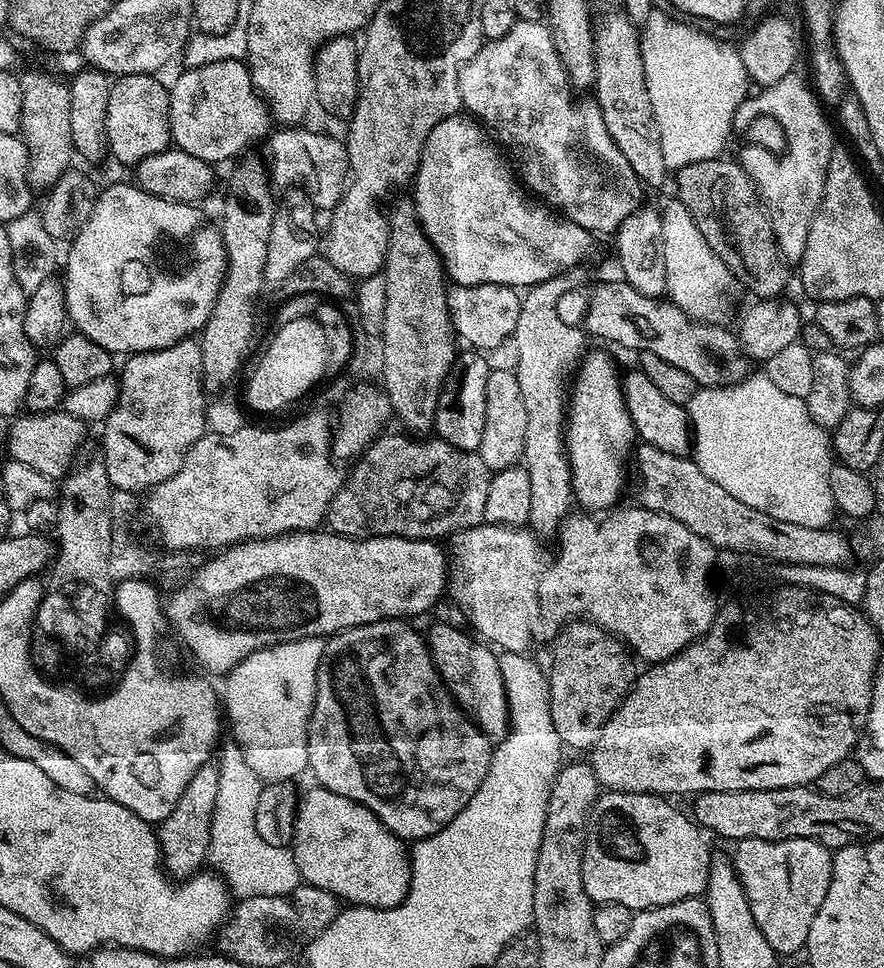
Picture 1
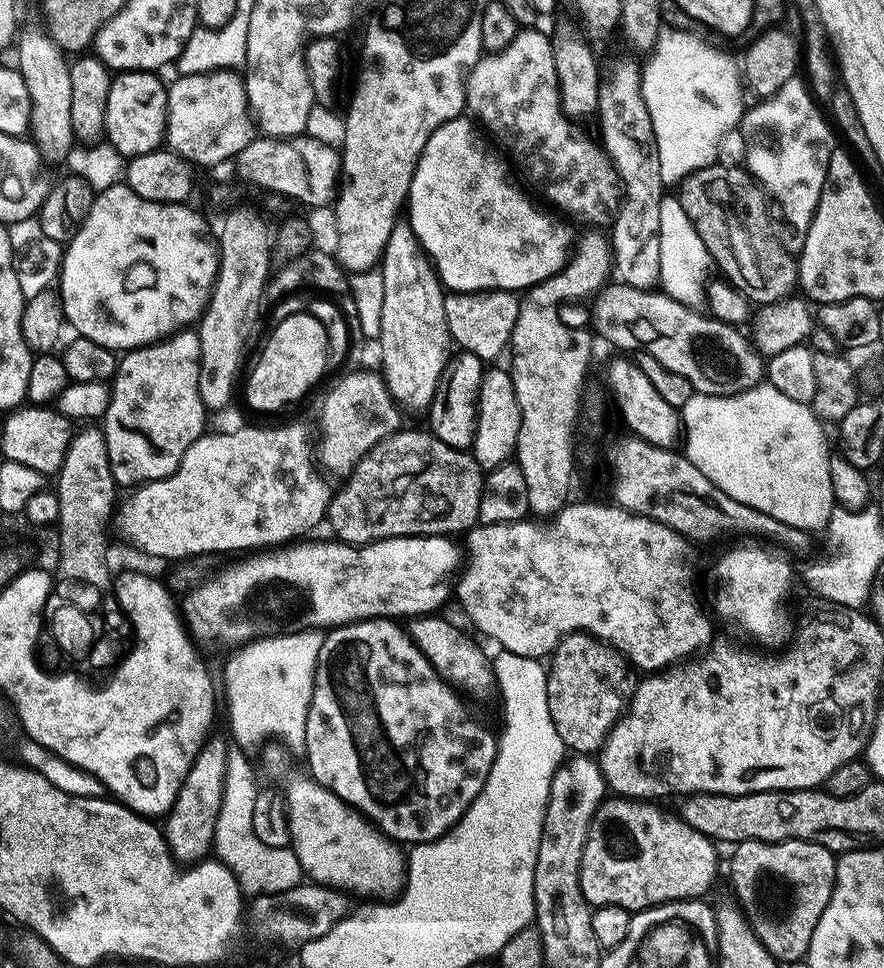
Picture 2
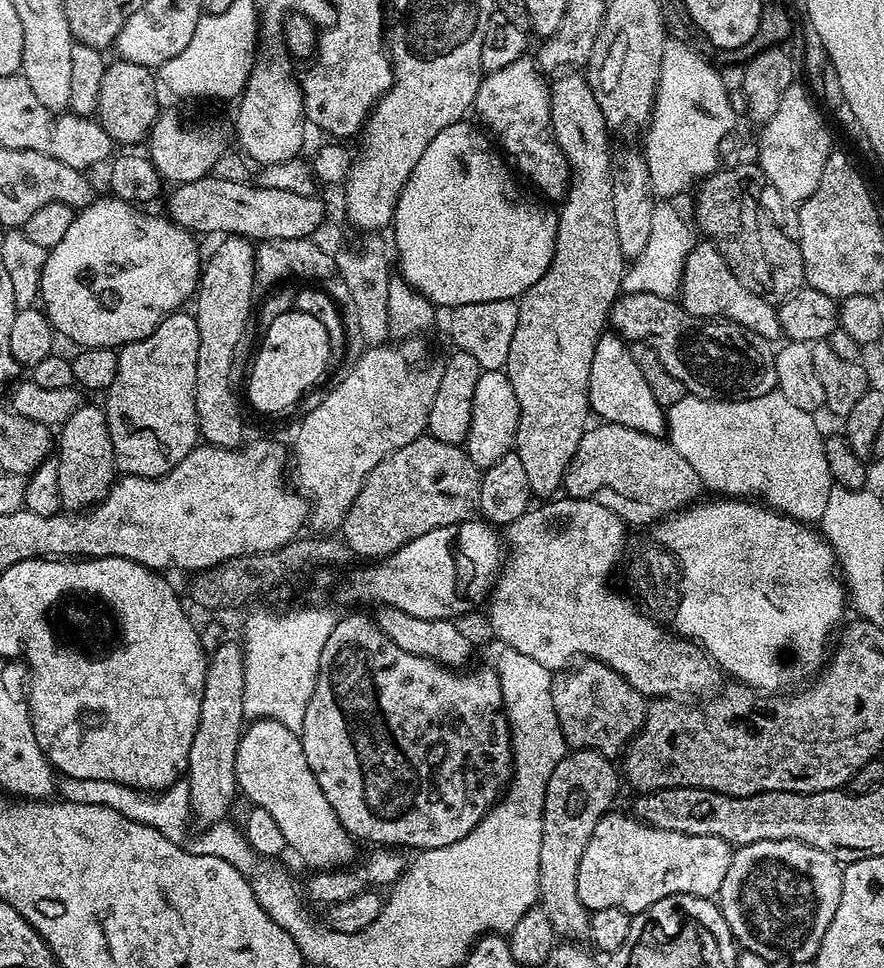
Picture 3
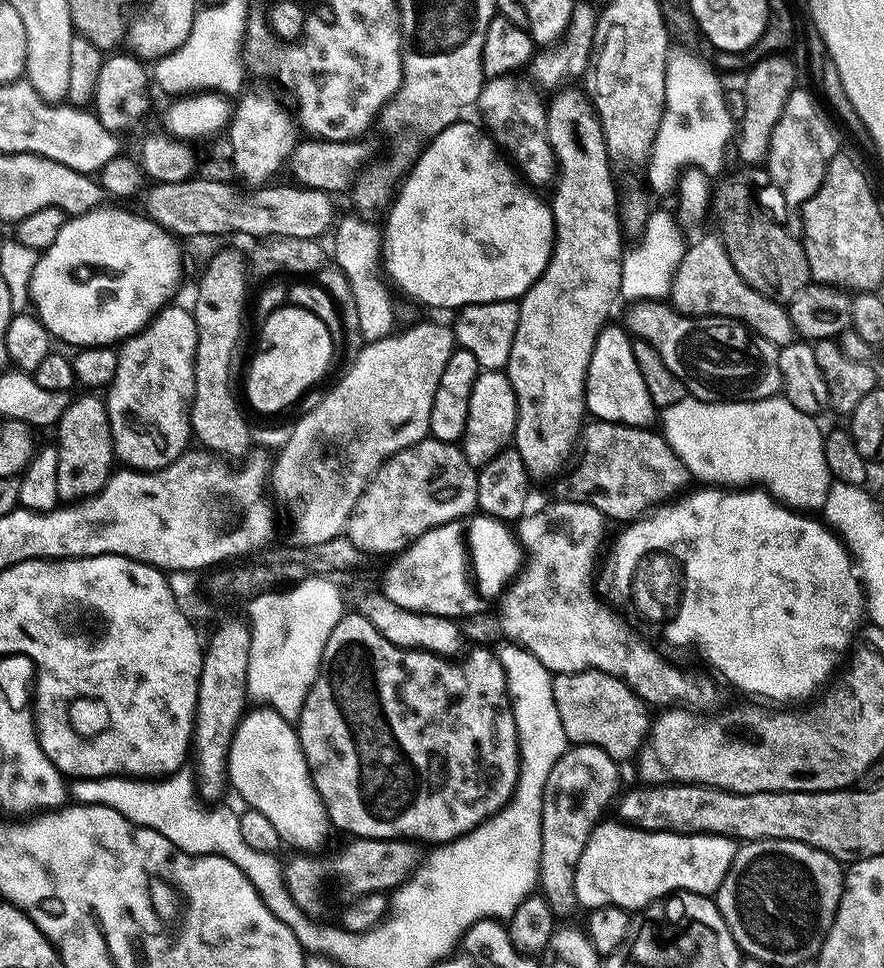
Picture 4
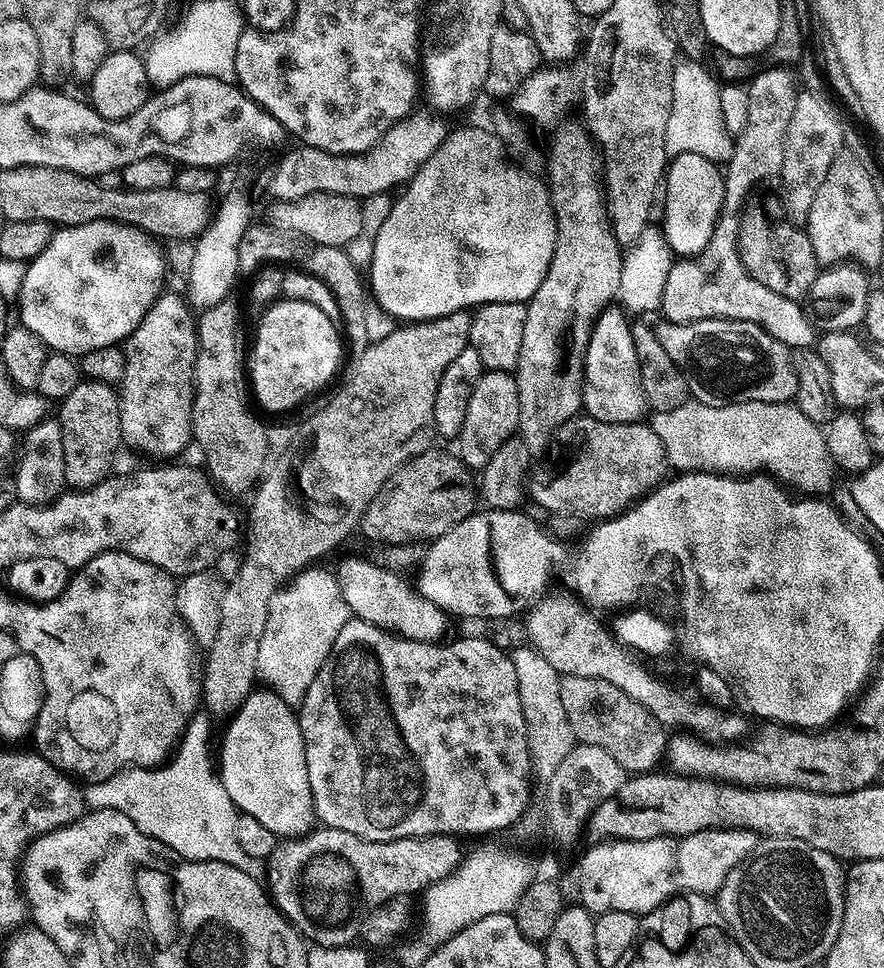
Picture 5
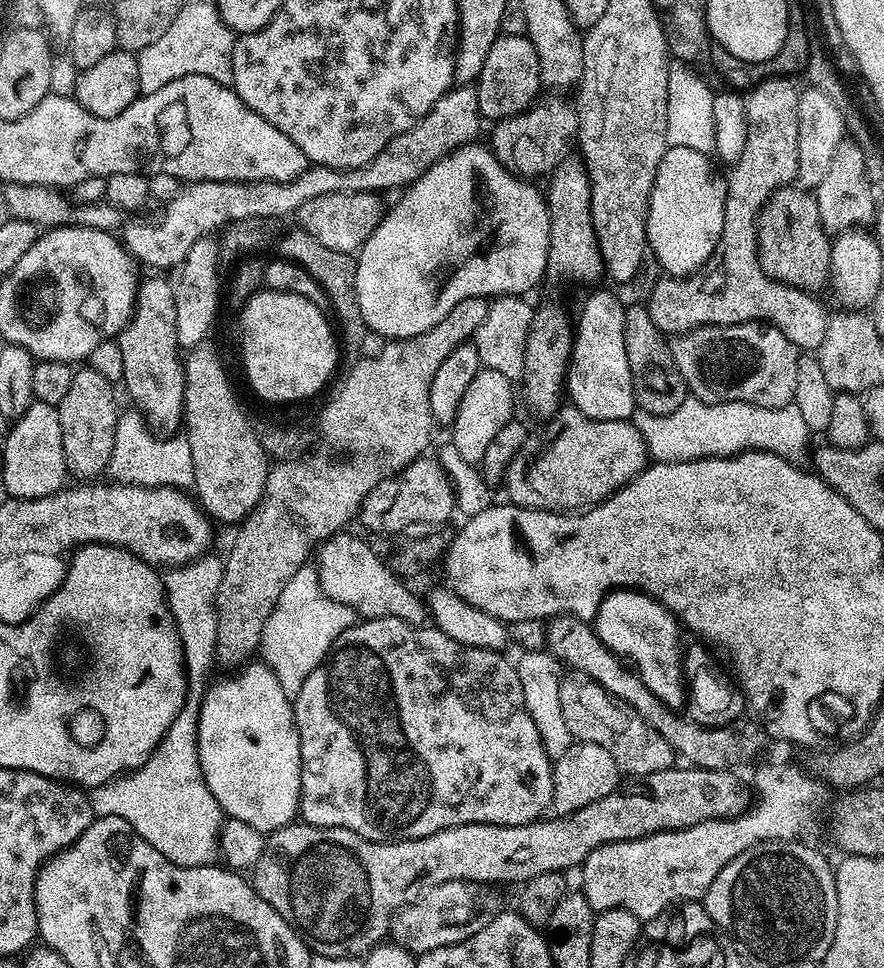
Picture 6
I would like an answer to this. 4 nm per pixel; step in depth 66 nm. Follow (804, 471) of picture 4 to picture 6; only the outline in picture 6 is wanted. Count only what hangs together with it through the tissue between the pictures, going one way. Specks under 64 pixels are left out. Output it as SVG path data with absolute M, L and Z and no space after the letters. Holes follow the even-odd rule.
M689 398L678 406L678 410L674 410L674 414L659 416L637 411L634 423L646 442L649 457L662 464L703 460L706 456L734 456L737 452L751 451L773 452L783 460L796 462L804 451L809 451L810 433L795 403L767 408L746 402L707 404Z

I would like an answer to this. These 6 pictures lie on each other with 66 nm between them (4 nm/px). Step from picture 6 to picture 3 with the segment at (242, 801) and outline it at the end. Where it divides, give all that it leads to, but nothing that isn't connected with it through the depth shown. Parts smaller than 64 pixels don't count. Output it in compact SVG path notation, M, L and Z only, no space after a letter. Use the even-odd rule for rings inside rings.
M256 718L245 727L236 754L236 782L255 807L266 809L278 822L285 845L316 868L312 870L336 870L353 863L357 841L342 826L309 770L301 737L282 722Z

